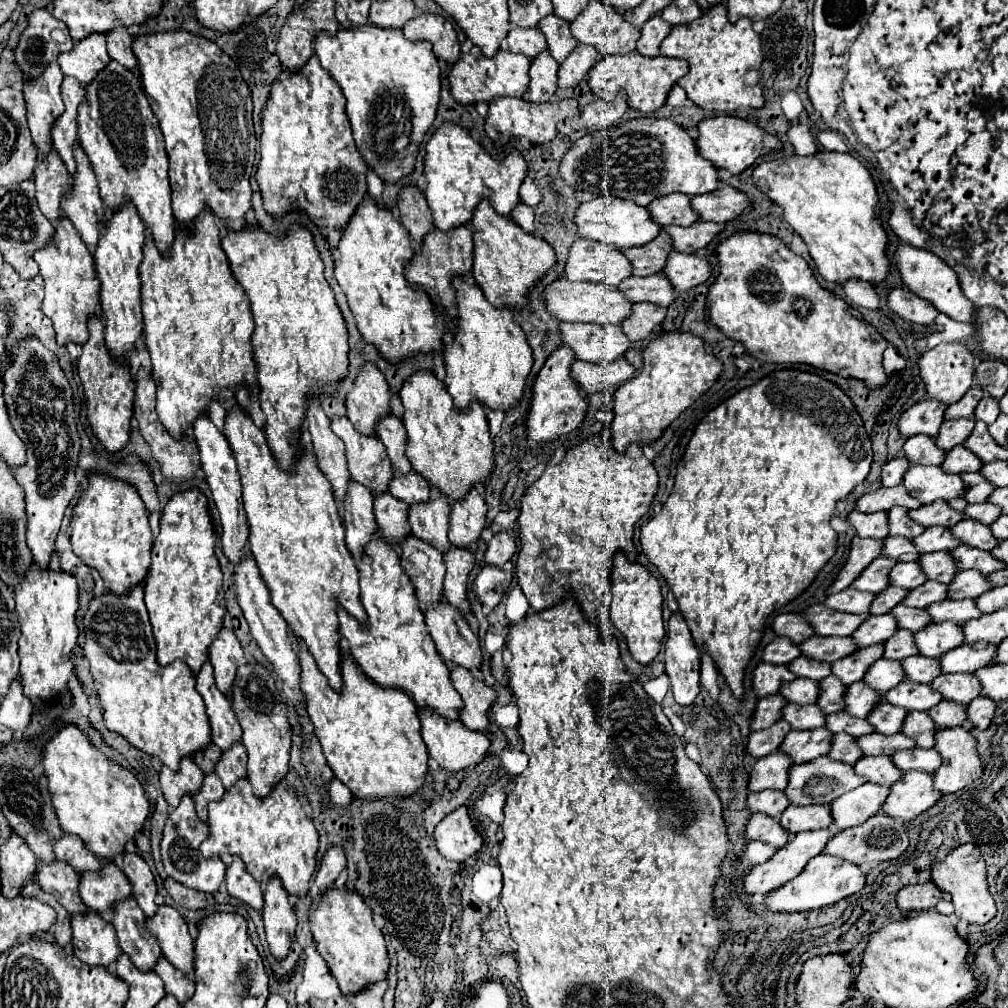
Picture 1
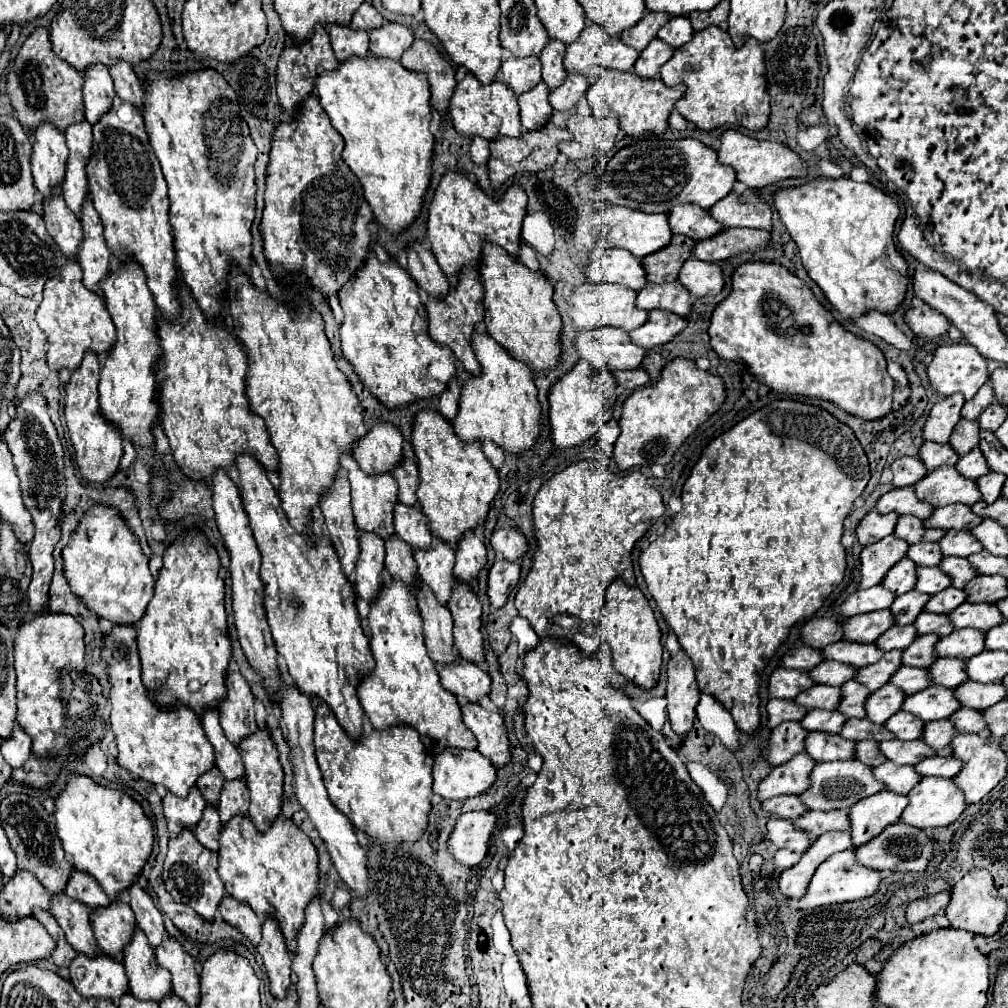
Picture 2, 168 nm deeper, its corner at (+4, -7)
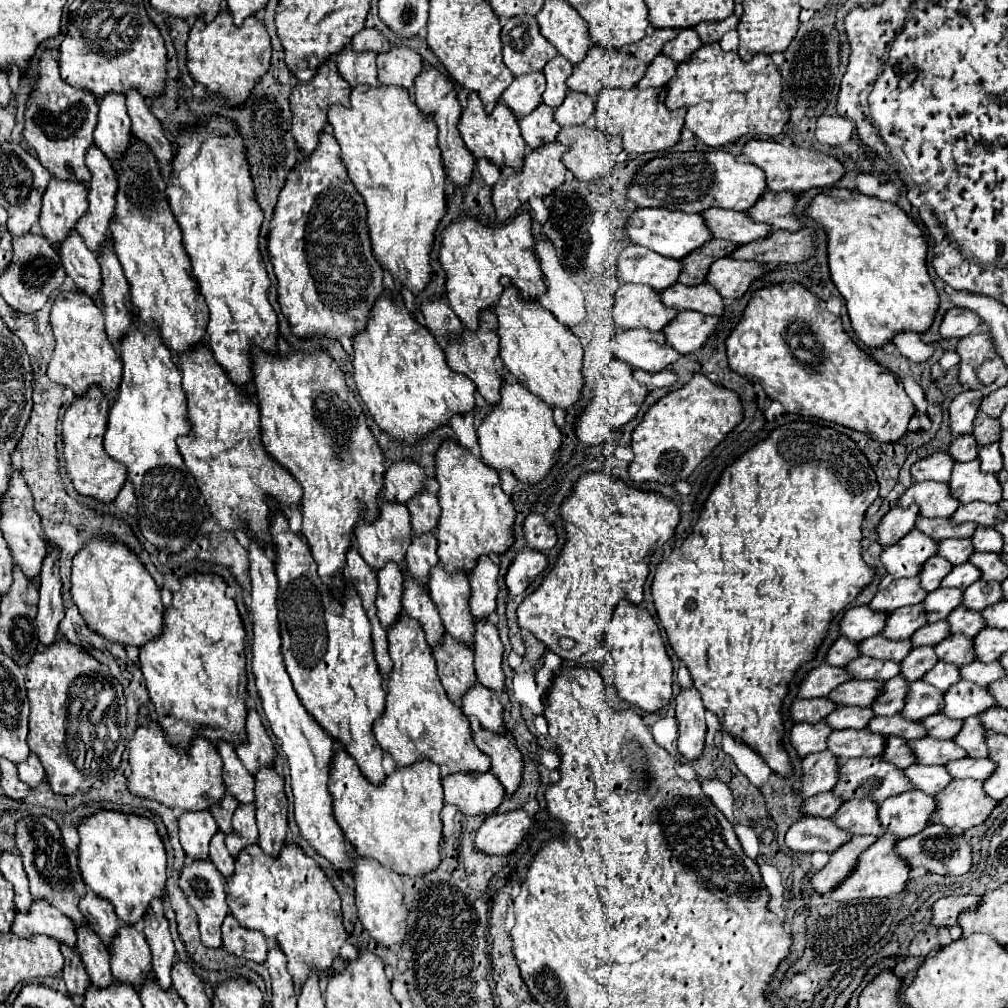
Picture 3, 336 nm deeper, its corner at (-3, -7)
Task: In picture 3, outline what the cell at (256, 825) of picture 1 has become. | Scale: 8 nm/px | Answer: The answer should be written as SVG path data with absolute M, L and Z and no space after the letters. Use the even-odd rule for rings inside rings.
M285 843L279 857L265 855L259 845L245 847L235 859L233 877L227 881L227 903L239 925L261 931L287 955L287 969L297 989L311 973L321 977L333 971L339 947L347 939L341 923L341 901L317 863L293 843Z

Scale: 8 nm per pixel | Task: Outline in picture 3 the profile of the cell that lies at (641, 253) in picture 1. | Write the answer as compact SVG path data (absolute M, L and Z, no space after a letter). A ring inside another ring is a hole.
M723 239L709 241L707 245L703 245L701 249L693 251L691 255L687 255L683 259L683 273L681 273L679 281L685 283L685 285L701 285L701 283L705 283L707 269L715 263L715 259L727 257L735 249L739 249L739 245L731 243L731 241L723 241Z

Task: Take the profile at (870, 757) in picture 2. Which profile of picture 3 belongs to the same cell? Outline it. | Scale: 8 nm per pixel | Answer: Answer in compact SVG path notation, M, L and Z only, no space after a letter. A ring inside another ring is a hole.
M889 737L887 739L887 747L885 747L885 753L883 753L883 759L891 761L899 769L907 769L909 765L917 763L915 761L915 753L911 753L909 743L903 737Z

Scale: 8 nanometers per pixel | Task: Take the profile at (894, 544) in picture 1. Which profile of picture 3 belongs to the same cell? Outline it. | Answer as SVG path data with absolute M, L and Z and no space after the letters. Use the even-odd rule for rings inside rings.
M945 539L939 543L939 555L943 555L953 565L965 563L973 551L975 549L971 549L971 539Z

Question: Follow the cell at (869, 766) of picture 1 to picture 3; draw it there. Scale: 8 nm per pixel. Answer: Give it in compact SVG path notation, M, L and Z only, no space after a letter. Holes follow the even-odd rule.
M911 765L905 769L905 775L913 781L915 789L925 791L927 795L939 793L939 789L945 789L953 779L947 769L939 765Z

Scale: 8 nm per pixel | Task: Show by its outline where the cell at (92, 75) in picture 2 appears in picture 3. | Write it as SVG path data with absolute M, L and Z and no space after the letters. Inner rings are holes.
M109 93L99 103L99 123L95 129L95 145L107 153L107 159L115 163L115 157L131 145L131 121L125 109L125 97Z

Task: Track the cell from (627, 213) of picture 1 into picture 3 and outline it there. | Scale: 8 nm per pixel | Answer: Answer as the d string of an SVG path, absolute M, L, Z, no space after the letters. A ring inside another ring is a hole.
M639 209L629 219L627 233L635 245L643 245L647 249L653 249L661 255L675 257L675 259L687 257L687 253L693 253L695 249L699 249L699 245L705 245L709 239L713 239L701 215L691 215L683 211L667 211L667 209Z

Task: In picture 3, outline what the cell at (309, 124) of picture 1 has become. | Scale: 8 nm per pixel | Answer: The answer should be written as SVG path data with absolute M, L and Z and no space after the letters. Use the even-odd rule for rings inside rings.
M321 133L321 139L319 139L319 147L313 151L313 155L309 155L307 159L303 159L301 163L297 163L297 167L289 173L287 177L287 183L283 187L283 191L279 193L279 201L277 201L277 207L275 207L275 213L273 213L273 219L271 219L271 225L269 225L269 237L267 237L267 245L269 245L269 257L271 257L271 263L273 263L273 271L275 271L275 277L277 277L277 301L281 305L281 311L283 315L287 317L289 321L289 327L291 327L291 333L299 339L313 339L313 337L329 337L329 339L339 339L341 335L345 337L355 337L357 333L361 333L365 327L367 327L367 319L369 319L369 311L373 307L373 303L377 301L377 297L383 293L383 269L379 267L379 263L375 261L373 253L371 253L371 241L369 241L369 231L367 231L367 209L365 209L365 203L363 203L363 197L357 193L355 185L351 183L349 175L347 175L347 169L343 165L343 159L341 159L341 151L339 151L339 145L335 141L333 135L329 133Z

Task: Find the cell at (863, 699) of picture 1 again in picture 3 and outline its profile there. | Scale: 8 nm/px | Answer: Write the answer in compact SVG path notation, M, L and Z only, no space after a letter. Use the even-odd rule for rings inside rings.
M913 681L907 695L905 709L901 711L907 719L919 721L921 717L935 715L943 709L943 691L927 685L925 681Z

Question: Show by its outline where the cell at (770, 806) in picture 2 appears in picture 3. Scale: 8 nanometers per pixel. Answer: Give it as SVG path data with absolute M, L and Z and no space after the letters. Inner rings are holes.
M827 791L827 793L805 799L803 801L803 811L807 815L813 815L813 817L831 817L831 815L837 813L839 805L843 805L843 803L845 801L841 797L835 797L835 793Z

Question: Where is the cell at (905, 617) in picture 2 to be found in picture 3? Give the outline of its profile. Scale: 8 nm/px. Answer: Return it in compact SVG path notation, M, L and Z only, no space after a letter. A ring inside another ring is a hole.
M939 587L935 591L931 591L927 595L927 599L923 601L925 611L927 611L927 621L935 623L935 621L943 621L947 619L947 613L951 613L951 609L957 609L963 601L963 591L961 589L945 589Z

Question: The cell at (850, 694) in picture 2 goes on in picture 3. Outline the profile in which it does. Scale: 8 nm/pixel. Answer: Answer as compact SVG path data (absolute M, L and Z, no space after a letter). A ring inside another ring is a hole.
M901 675L885 681L885 689L879 693L875 703L871 705L875 715L895 715L895 713L901 713L901 709L905 705L907 689L909 689L909 681L905 677L901 677Z

